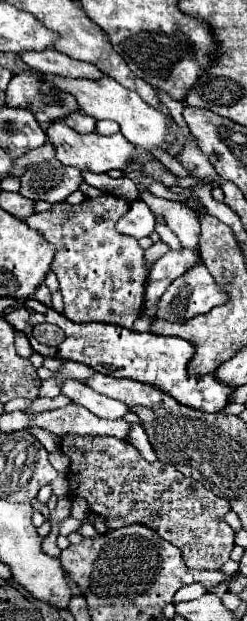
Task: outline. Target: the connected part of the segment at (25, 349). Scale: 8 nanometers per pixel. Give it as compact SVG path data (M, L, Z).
M16 332L16 350L20 352L20 356L26 356L26 358L30 358L30 354L32 354L32 346L24 332Z

